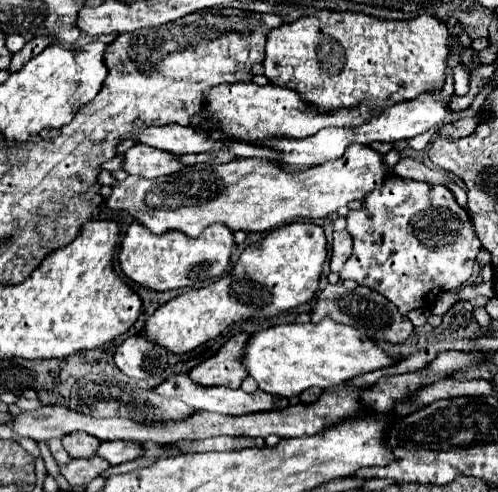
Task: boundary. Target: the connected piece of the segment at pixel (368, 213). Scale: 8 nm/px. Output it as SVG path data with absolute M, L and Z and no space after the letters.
M395 176L387 178L383 188L373 190L365 198L363 210L349 212L347 230L353 236L353 254L341 270L341 278L351 278L361 286L377 290L405 316L415 308L431 308L431 296L463 286L469 280L473 262L481 250L481 242L475 238L475 230L467 212L459 206L449 188Z

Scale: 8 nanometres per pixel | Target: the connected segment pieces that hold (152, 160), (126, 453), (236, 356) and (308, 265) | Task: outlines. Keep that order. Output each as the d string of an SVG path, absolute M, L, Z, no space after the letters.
M137 144L125 152L125 172L135 176L159 178L183 168L185 166L179 162L179 156L167 154L163 150L151 150L151 146Z
M115 440L115 442L101 442L95 454L105 458L111 466L115 466L115 464L123 464L123 462L139 458L141 456L141 448L135 442Z
M235 334L231 336L211 358L201 362L189 372L189 378L193 382L199 382L201 386L227 386L227 388L239 388L243 378L247 376L241 354L243 346L247 342L249 334Z
M293 222L293 224L283 224L279 230L271 230L259 244L247 246L245 252L241 254L239 262L233 266L231 274L221 276L213 284L199 288L199 290L189 290L179 294L177 298L169 300L163 304L153 316L149 316L145 324L145 336L149 340L155 340L157 344L165 346L171 352L189 352L203 342L219 336L225 326L229 326L235 320L247 320L247 318L263 318L263 316L277 316L279 312L285 312L289 308L295 308L299 304L307 304L313 300L317 288L319 288L319 278L323 272L323 264L327 260L327 238L321 226L311 224L311 222Z

